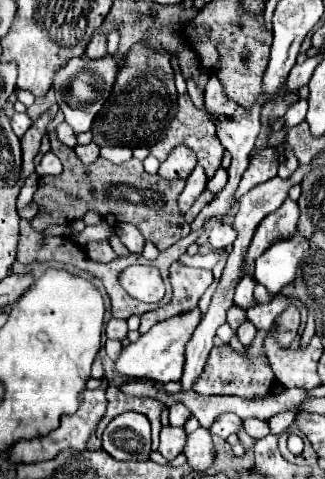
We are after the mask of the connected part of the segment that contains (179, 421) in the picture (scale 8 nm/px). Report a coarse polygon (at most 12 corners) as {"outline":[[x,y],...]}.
{"outline":[[182,403],[170,407],[170,425],[184,427],[190,411]]}

